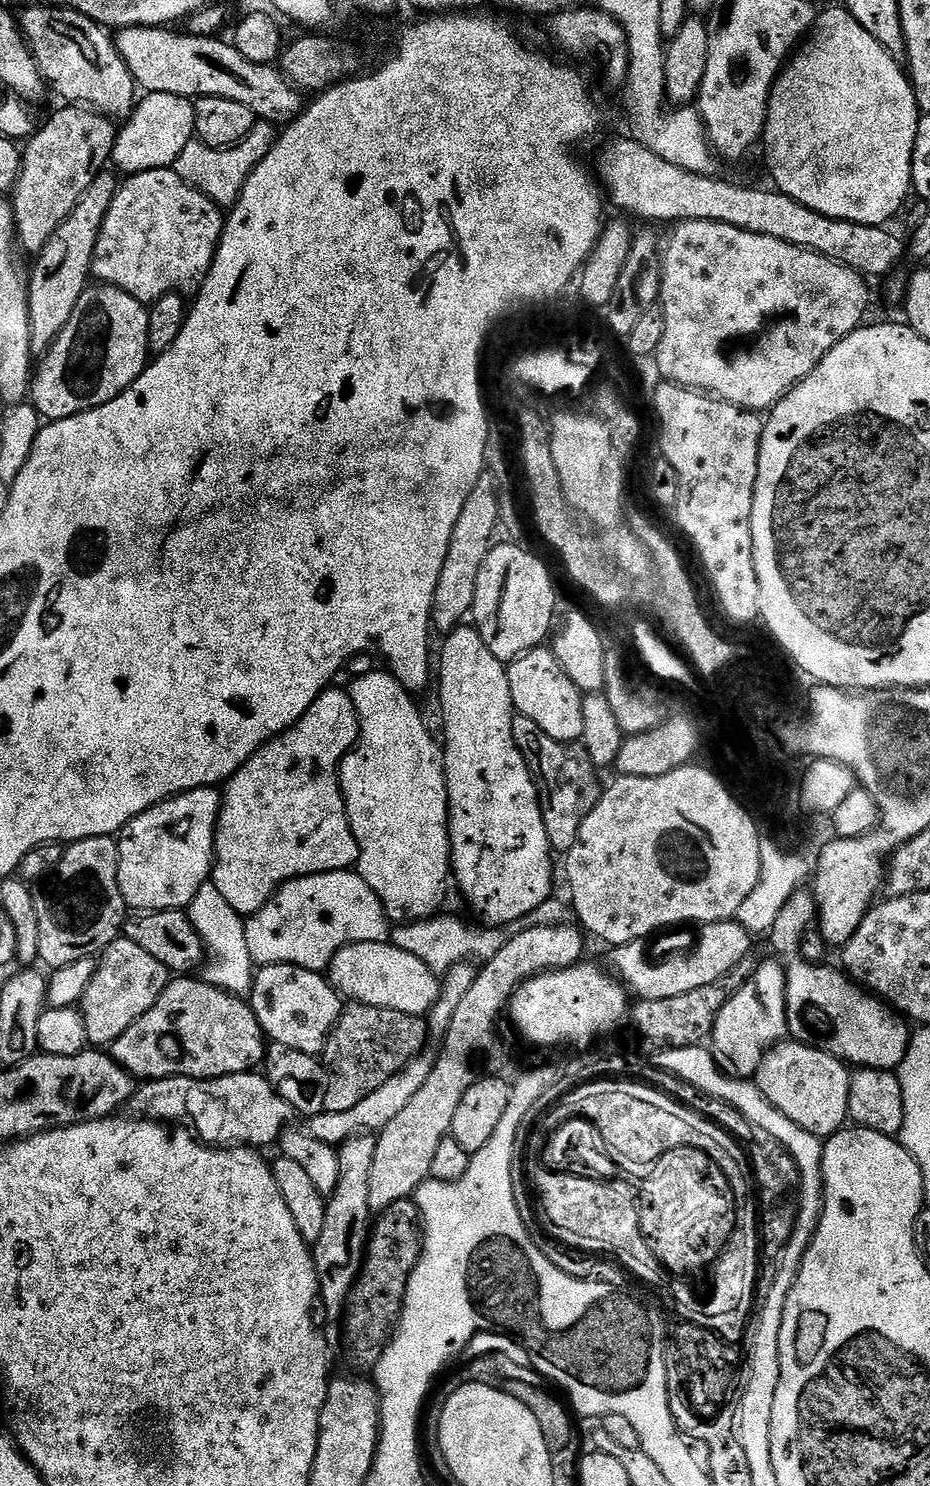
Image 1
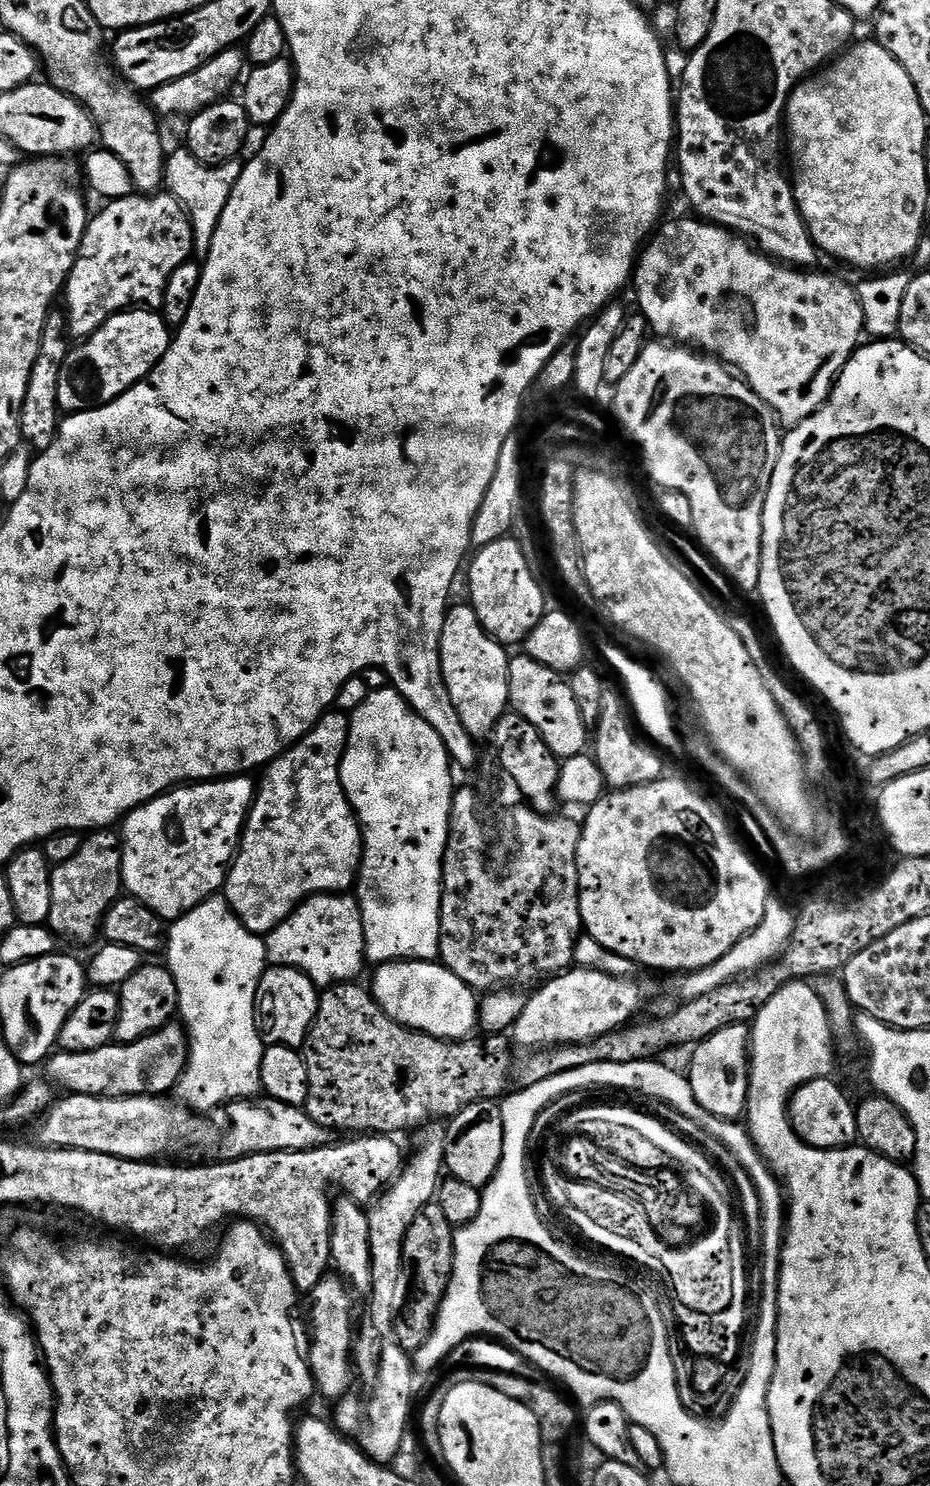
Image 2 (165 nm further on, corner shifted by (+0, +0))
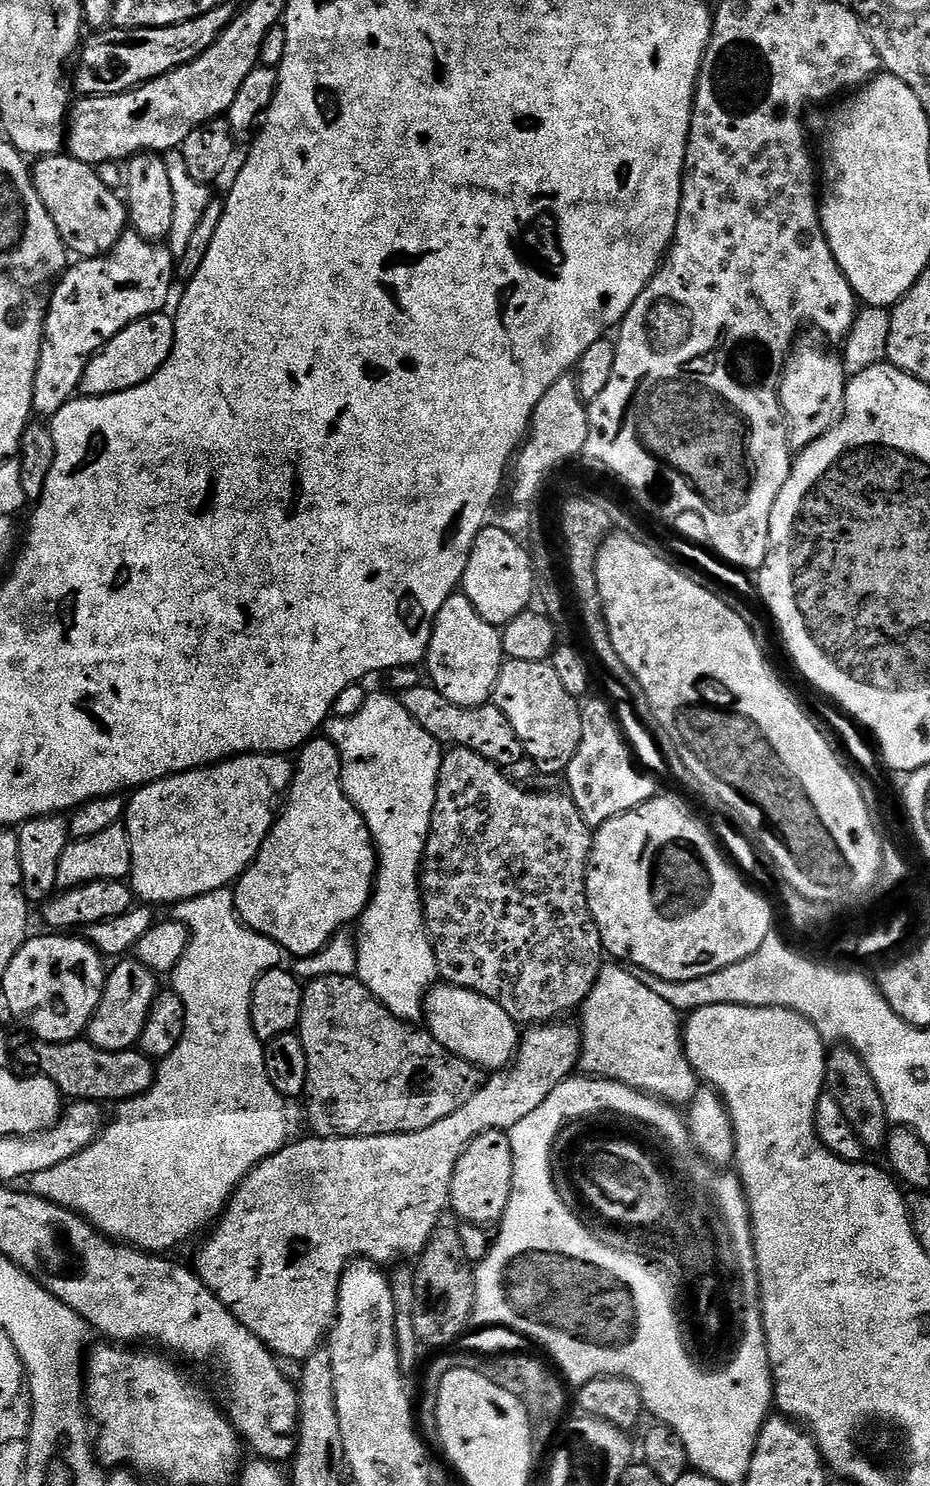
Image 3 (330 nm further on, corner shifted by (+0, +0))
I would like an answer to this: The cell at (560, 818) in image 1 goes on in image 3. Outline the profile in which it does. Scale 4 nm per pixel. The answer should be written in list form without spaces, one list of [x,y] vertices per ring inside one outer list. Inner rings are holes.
[[[431,686],[408,689],[402,693],[402,699],[410,718],[414,718],[414,722],[418,722],[418,726],[422,726],[422,730],[426,730],[426,734],[430,734],[441,746],[474,750],[474,754],[478,754],[492,764],[498,765],[501,770],[512,770],[508,768],[514,767],[524,756],[524,747],[518,738],[518,734],[514,734],[514,726],[510,726],[510,721],[506,719],[506,714],[502,714],[502,710],[498,710],[495,703],[489,702],[477,708],[458,706],[449,702],[446,698],[442,698],[442,694],[438,689]]]

